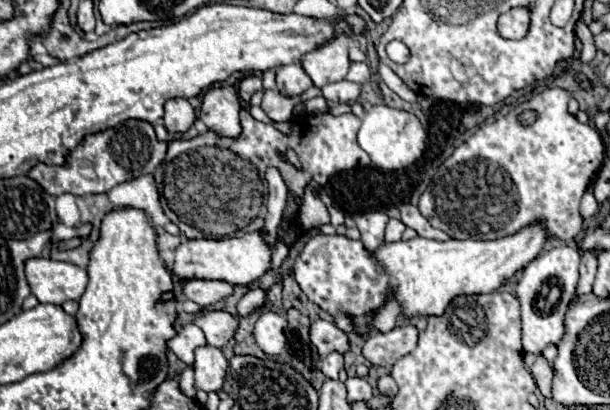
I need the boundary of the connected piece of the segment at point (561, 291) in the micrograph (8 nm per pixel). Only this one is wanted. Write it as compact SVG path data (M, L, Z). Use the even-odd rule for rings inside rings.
M568 246L552 248L550 252L534 258L522 272L522 278L516 288L516 298L520 300L522 310L522 344L524 352L540 354L546 346L558 346L564 336L564 316L568 304L574 298L576 282L578 282L578 266L580 252Z

